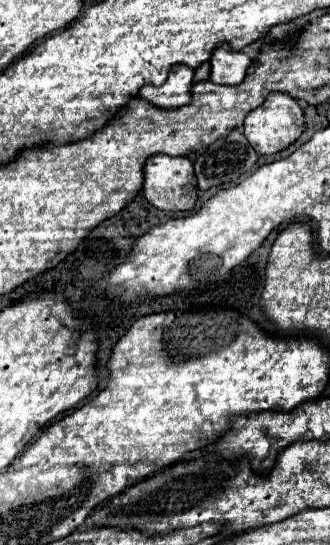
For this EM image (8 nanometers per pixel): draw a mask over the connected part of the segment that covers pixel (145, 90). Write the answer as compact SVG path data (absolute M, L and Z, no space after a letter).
M174 66L172 72L168 74L168 80L162 86L146 84L140 88L138 98L164 110L186 106L192 100L192 78L194 78L192 68Z

